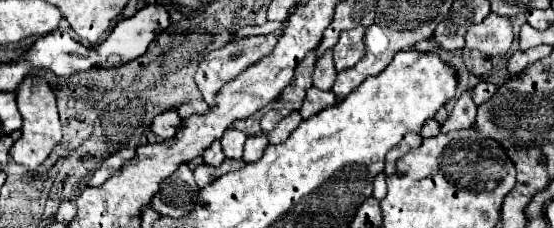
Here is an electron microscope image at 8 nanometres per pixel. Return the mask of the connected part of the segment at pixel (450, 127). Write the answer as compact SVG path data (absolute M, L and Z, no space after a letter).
M465 91L457 99L451 117L441 125L441 133L455 131L455 129L469 129L475 123L475 113L477 113L477 105L471 97L471 91Z

